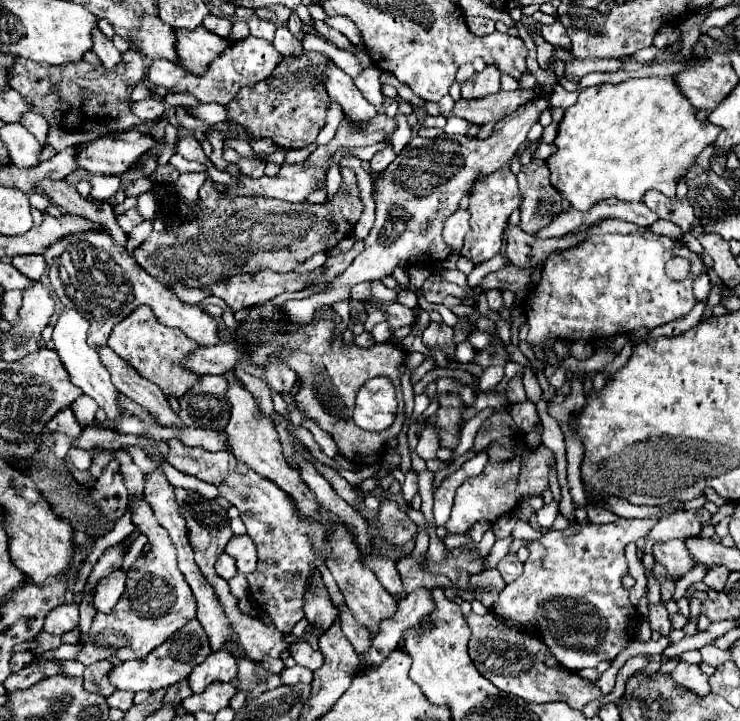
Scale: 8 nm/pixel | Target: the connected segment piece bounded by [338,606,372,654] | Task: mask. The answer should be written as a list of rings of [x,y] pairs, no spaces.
[[[346,606],[340,608],[340,616],[338,616],[338,618],[340,618],[340,624],[342,624],[342,632],[344,632],[346,638],[352,642],[354,650],[356,650],[358,654],[368,652],[370,646],[372,646],[372,644],[370,644],[372,638],[368,636],[368,630],[364,630],[360,624],[356,624],[352,612],[348,612]]]

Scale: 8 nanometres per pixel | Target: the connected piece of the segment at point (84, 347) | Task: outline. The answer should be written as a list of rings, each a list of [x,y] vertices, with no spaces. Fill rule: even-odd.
[[[64,308],[60,312],[60,318],[54,326],[54,334],[52,340],[56,344],[56,352],[60,354],[60,360],[64,364],[64,368],[70,374],[72,384],[76,384],[84,394],[92,396],[100,408],[104,408],[106,416],[110,422],[116,420],[118,416],[118,406],[116,406],[116,388],[112,388],[108,370],[104,370],[104,366],[100,364],[100,354],[96,350],[92,350],[86,342],[86,334],[88,334],[88,320],[84,320],[84,316],[80,312],[74,312],[72,308]]]

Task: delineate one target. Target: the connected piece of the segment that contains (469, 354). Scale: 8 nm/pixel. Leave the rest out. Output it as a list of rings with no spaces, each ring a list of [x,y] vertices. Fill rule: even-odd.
[[[464,340],[464,342],[460,342],[458,346],[456,346],[456,360],[460,362],[460,364],[468,364],[468,362],[472,362],[472,358],[474,358],[474,348],[472,348],[472,344],[468,342],[468,340]]]

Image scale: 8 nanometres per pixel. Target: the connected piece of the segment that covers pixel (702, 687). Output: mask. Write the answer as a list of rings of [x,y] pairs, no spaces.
[[[680,662],[676,666],[676,670],[672,672],[672,678],[688,688],[690,692],[696,692],[696,696],[706,696],[710,694],[712,690],[708,688],[708,676],[700,670],[698,664],[688,664],[688,662]]]

